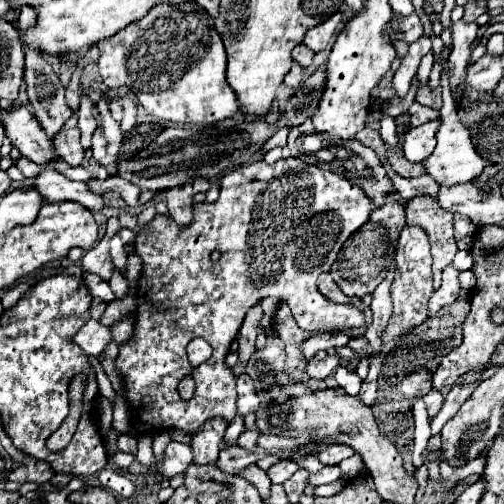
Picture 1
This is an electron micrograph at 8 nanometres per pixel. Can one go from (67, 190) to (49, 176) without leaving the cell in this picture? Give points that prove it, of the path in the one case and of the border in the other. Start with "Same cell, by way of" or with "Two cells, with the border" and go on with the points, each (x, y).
Same cell, by way of (59, 180)

